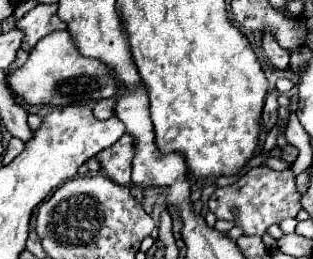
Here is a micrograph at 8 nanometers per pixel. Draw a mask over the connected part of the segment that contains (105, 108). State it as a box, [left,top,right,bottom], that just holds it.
[94,96,116,118]

